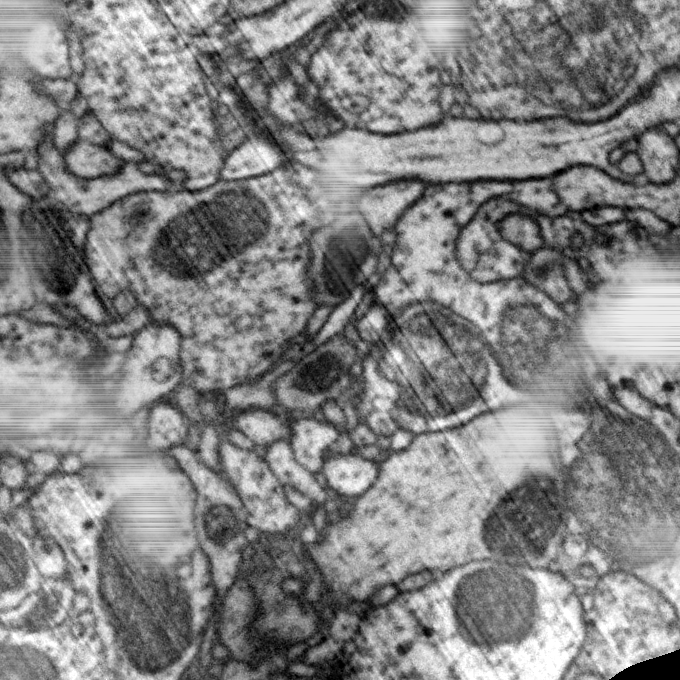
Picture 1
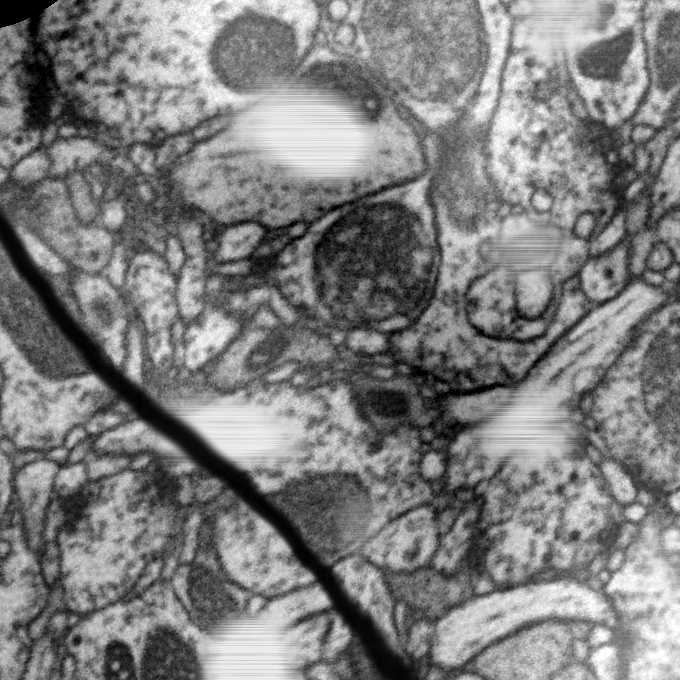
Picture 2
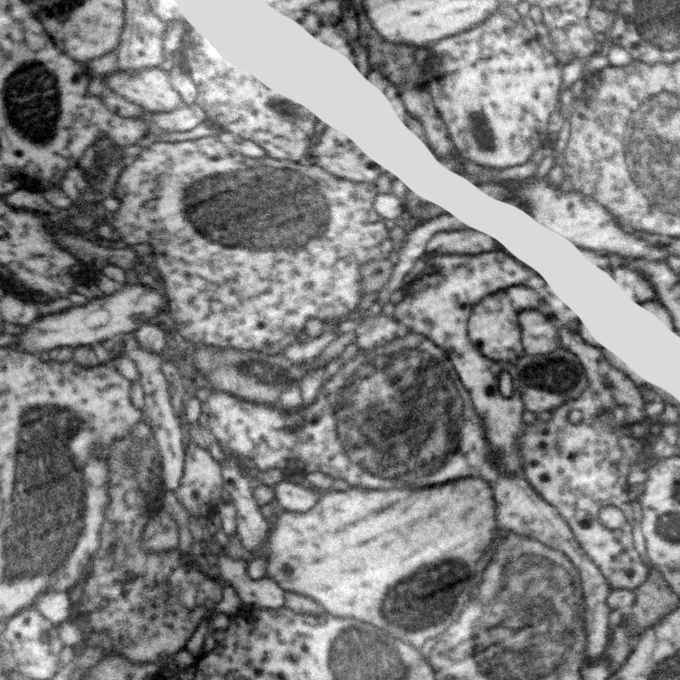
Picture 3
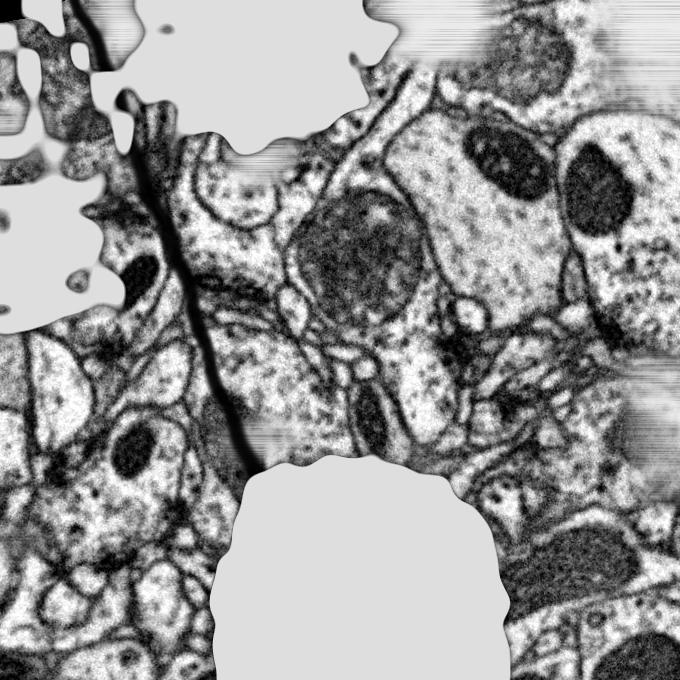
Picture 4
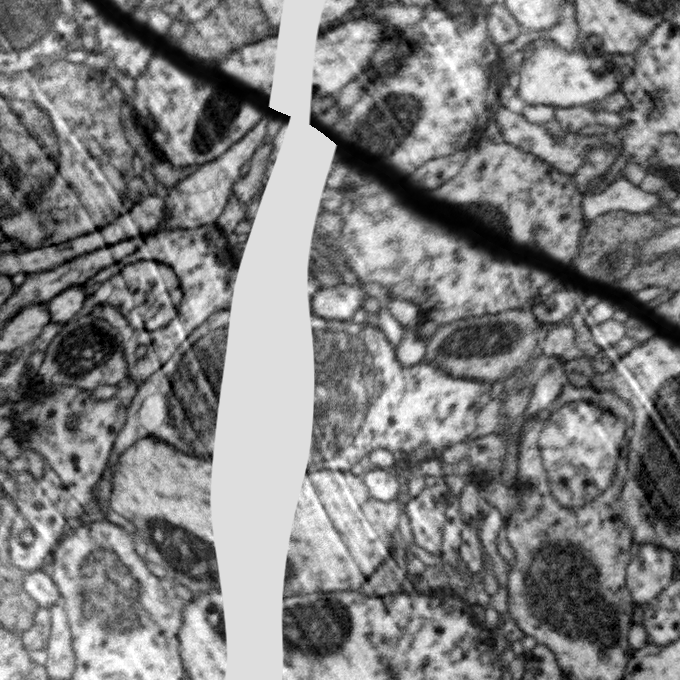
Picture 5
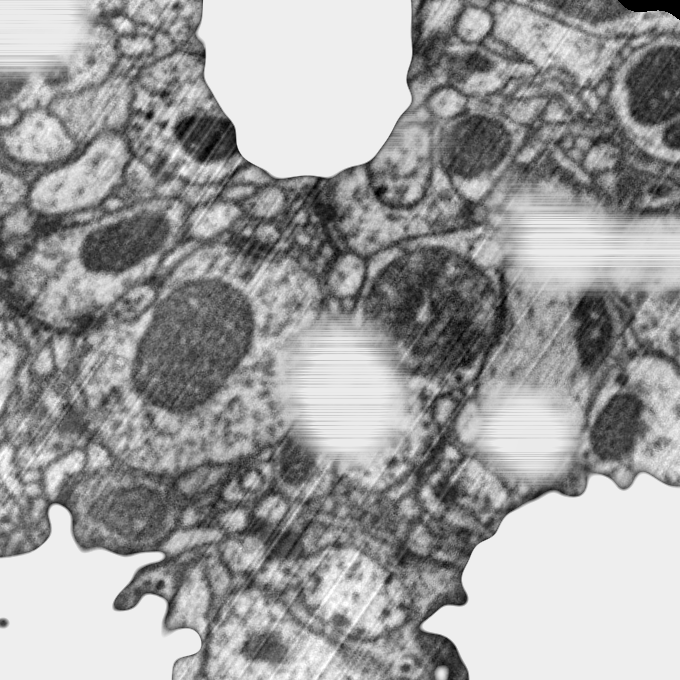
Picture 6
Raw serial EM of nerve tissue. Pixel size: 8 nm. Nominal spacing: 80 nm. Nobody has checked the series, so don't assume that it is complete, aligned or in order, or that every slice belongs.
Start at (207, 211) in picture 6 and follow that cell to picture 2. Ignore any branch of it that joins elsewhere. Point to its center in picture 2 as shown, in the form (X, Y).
(408, 542)

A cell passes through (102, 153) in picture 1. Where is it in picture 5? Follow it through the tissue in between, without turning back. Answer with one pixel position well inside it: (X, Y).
(548, 76)

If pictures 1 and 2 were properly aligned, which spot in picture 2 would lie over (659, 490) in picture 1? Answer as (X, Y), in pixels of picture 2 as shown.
(445, 11)

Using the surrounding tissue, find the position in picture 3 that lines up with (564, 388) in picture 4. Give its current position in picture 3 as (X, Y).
(209, 556)

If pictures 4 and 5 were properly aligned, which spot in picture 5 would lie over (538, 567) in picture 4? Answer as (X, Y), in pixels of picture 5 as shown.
(653, 437)

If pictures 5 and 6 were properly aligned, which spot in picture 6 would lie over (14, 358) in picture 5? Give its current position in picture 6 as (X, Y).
(512, 88)

